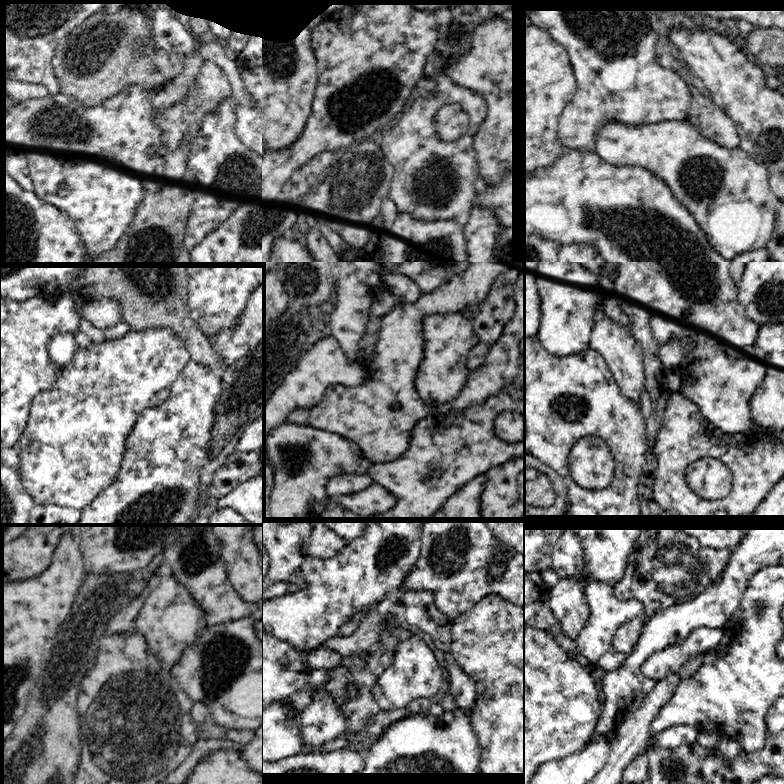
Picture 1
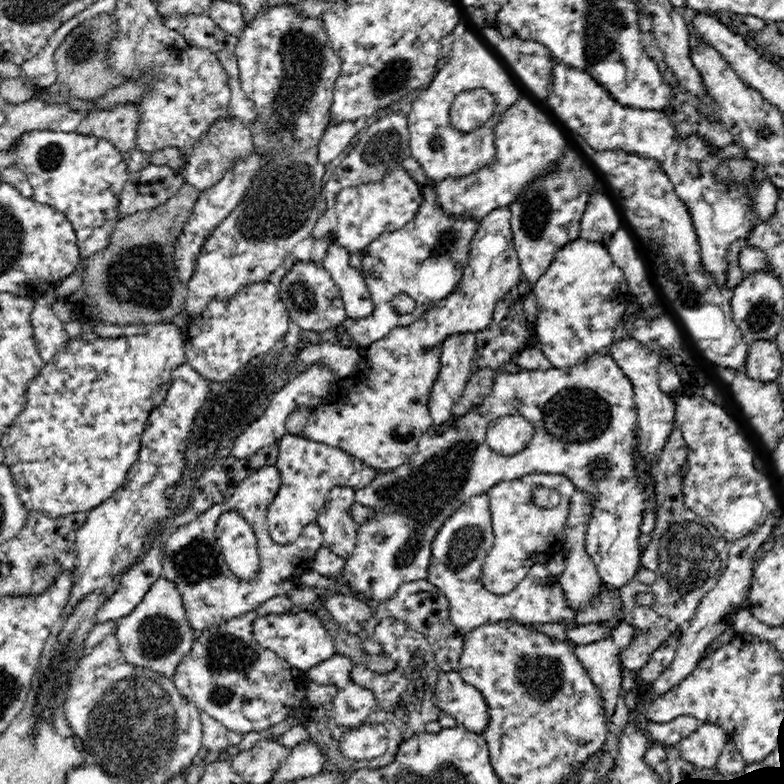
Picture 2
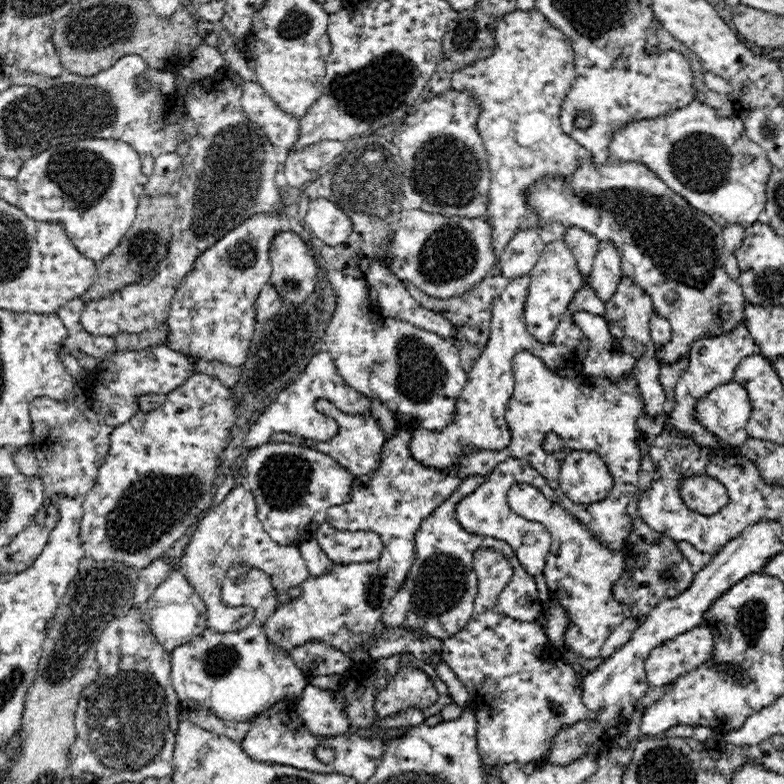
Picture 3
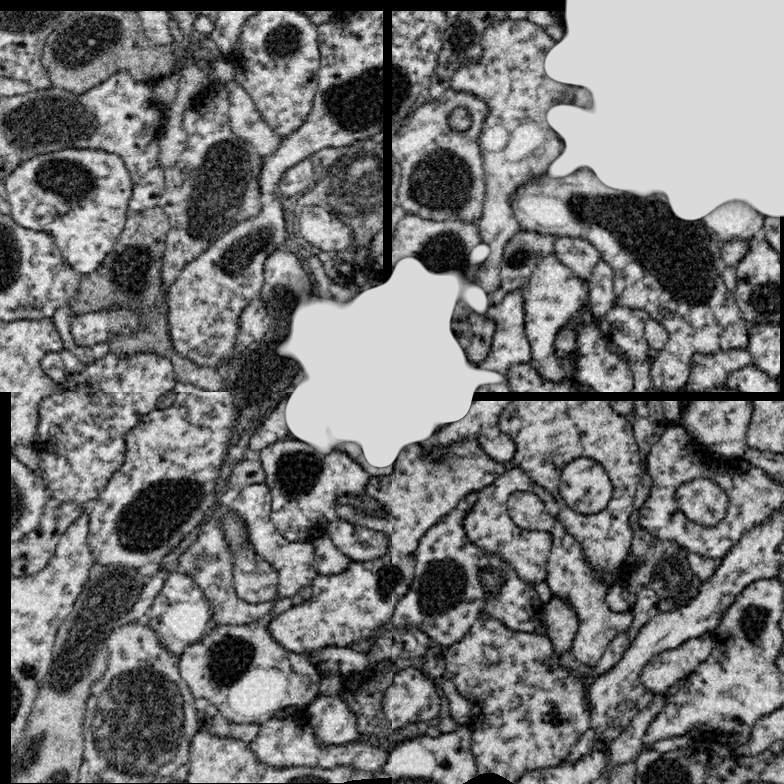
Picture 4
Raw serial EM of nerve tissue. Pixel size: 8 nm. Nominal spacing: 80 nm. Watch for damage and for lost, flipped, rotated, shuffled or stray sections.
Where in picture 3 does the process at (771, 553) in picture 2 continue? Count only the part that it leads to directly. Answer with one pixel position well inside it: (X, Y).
(750, 623)

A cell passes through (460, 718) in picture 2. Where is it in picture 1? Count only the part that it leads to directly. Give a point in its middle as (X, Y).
(463, 687)

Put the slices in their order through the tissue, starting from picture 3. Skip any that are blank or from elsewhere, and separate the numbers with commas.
3, 4, 1, 2

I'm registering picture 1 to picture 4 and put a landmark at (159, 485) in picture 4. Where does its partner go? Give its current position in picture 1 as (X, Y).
(150, 486)

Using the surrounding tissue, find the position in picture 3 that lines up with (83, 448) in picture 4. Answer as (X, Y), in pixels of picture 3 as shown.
(72, 449)

